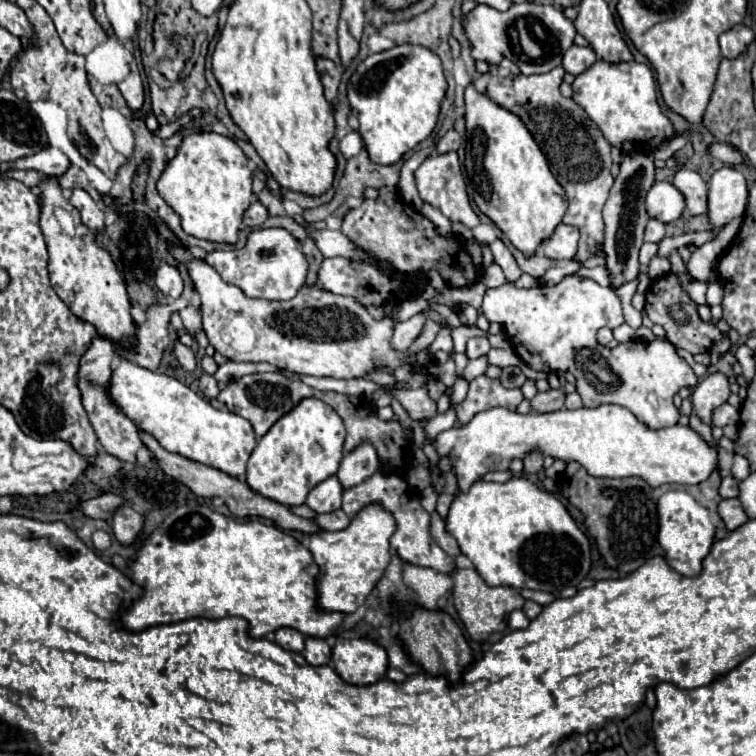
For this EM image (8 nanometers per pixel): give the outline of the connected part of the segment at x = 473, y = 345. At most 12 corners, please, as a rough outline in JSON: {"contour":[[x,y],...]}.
{"contour":[[470,338],[466,346],[468,358],[486,356],[488,338]]}

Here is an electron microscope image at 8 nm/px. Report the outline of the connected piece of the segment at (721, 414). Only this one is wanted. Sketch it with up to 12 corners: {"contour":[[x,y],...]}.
{"contour":[[728,402],[714,410],[712,426],[738,424],[740,412]]}

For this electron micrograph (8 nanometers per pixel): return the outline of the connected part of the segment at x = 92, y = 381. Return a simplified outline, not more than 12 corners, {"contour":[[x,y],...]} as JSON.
{"contour":[[92,340],[78,388],[102,448],[136,462],[138,426],[112,402],[116,346]]}

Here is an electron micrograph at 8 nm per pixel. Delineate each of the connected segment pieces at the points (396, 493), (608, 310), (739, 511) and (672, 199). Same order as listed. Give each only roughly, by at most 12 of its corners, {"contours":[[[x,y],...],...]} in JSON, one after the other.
{"contours":[[[378,470],[346,490],[350,518],[380,504],[394,516],[390,546],[404,562],[442,574],[454,558],[434,542],[420,492]],[[568,274],[488,288],[482,314],[586,408],[674,426],[696,374],[670,342],[596,344],[614,290]],[[738,498],[722,500],[718,514],[728,532],[748,520]],[[654,182],[646,194],[648,216],[678,220],[684,196],[672,182]]]}

